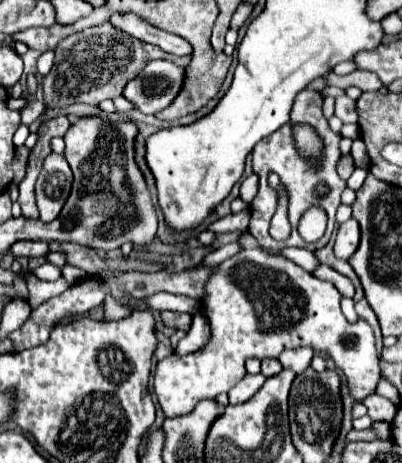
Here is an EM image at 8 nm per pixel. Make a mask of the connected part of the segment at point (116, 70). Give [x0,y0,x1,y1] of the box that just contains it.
[42,23,188,107]

